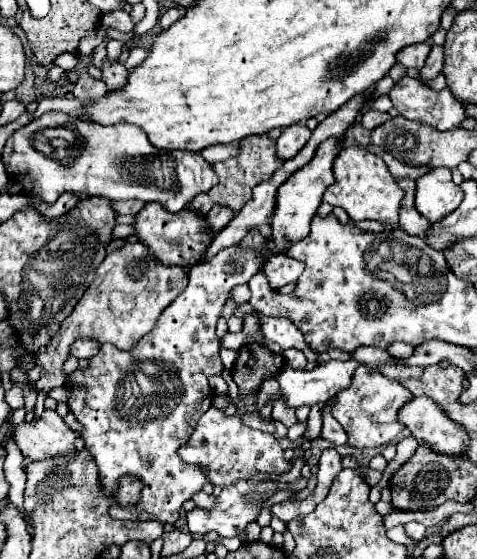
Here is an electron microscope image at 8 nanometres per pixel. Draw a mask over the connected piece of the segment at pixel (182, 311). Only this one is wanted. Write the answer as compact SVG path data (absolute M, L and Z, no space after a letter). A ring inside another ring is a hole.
M237 245L219 251L203 265L193 265L185 293L161 313L147 337L131 351L101 345L85 371L71 373L67 381L71 399L67 405L83 425L81 437L99 465L103 491L115 493L117 479L127 473L141 477L145 483L137 509L111 507L115 519L155 519L163 525L177 525L181 505L203 491L207 471L179 461L177 451L179 445L189 441L199 417L211 407L213 391L207 377L225 369L219 359L221 345L215 335L223 303L235 285L247 283L261 269L259 261L253 251L243 251Z

